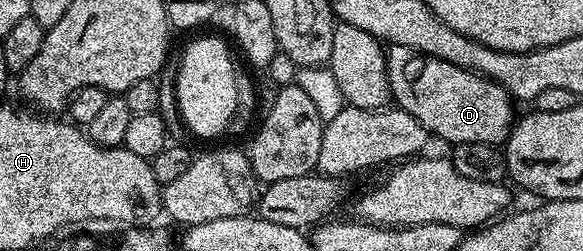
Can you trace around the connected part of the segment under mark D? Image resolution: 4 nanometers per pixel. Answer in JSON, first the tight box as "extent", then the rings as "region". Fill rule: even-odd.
{"extent":[384,44,514,146],"region":[[[388,44],[384,61],[395,107],[410,114],[435,139],[437,136],[440,140],[449,140],[449,145],[452,146],[466,142],[482,142],[500,146],[512,133],[514,123],[512,104],[514,105],[514,100],[498,82],[487,80],[485,76],[466,70],[462,66],[454,66],[454,62],[427,56],[418,50],[410,50],[410,46]]]}

